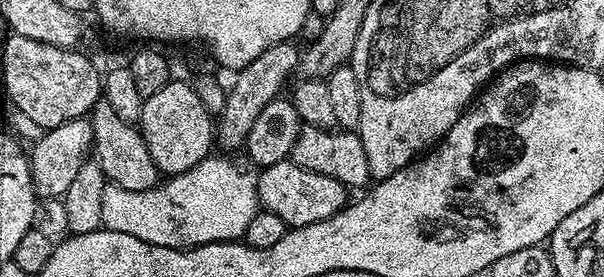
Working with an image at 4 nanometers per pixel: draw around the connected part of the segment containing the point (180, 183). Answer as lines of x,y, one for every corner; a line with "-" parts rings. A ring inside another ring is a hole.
209,154
202,162
190,166
190,170
145,192
122,190
122,186
109,183
102,190
103,227
167,248
187,250
199,244
239,241
246,226
250,226
250,218
259,211
258,168
240,154

